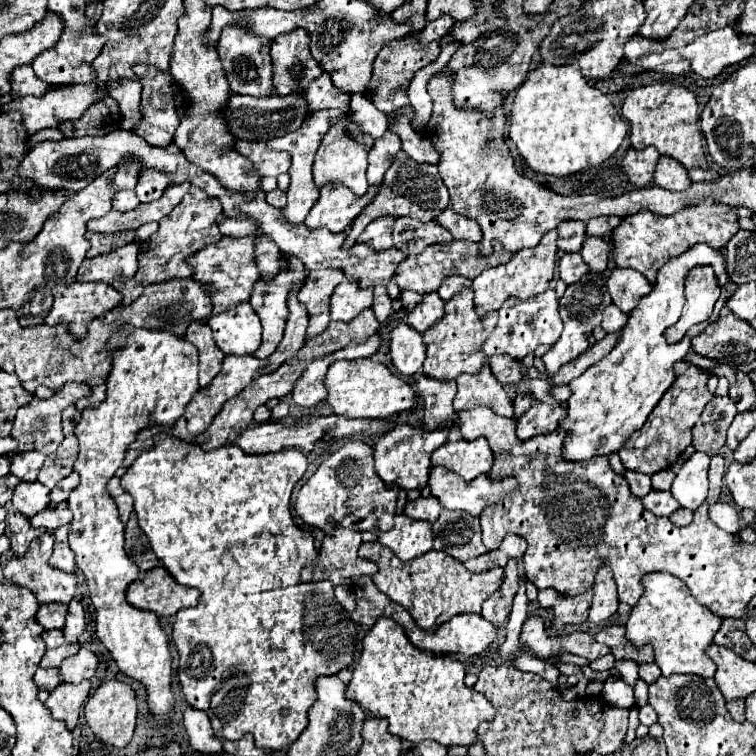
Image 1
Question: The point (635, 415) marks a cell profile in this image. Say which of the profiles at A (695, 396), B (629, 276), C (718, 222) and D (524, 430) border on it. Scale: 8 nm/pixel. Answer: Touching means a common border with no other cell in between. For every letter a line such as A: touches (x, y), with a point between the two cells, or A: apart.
A: touches (656, 404)
B: touches (640, 298)
C: touches (682, 253)
D: touches (565, 416)

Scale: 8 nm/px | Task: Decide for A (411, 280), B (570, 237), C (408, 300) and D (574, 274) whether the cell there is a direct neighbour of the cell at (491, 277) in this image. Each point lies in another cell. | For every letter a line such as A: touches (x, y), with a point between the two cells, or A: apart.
A: touches (479, 274)
B: touches (557, 240)
C: apart
D: touches (556, 265)

